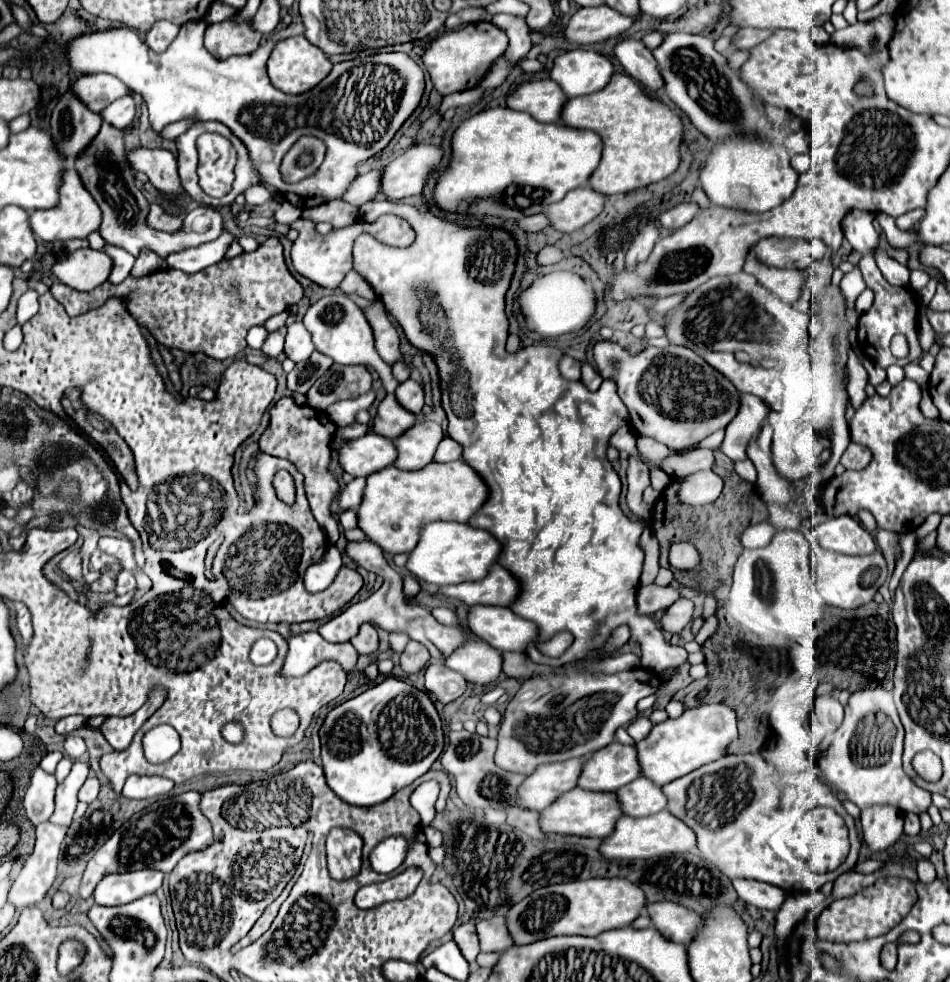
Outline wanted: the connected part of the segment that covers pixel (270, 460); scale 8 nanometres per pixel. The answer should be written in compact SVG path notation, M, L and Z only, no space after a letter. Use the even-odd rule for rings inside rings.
M260 455L260 461L256 461L256 473L262 475L264 481L272 481L274 473L280 469L290 471L292 477L298 473L298 469L288 459L280 459L280 457L272 457L272 455Z

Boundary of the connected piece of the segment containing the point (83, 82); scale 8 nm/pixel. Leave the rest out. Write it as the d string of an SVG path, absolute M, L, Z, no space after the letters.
M104 73L78 77L72 85L72 91L96 113L104 111L112 101L132 95L132 89L126 87L120 79Z

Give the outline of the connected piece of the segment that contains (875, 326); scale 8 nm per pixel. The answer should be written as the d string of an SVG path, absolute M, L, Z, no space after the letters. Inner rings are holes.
M862 257L858 267L860 267L862 275L864 275L866 285L870 289L874 289L874 305L866 313L862 313L860 321L858 321L858 347L860 347L860 351L864 353L864 357L868 357L870 361L874 361L880 367L890 367L890 365L906 367L908 363L918 361L924 355L924 349L922 349L922 345L918 341L918 309L920 309L918 295L910 287L890 285L882 277L874 257ZM896 333L904 333L908 337L910 355L906 359L896 359L894 355L890 355L890 339Z

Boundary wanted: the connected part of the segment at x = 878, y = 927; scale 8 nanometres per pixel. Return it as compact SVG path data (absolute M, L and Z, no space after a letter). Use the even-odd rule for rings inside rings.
M880 879L876 885L862 889L860 893L838 899L826 907L818 919L818 937L832 943L850 943L880 937L896 927L902 917L916 903L916 891L910 881L904 879Z

